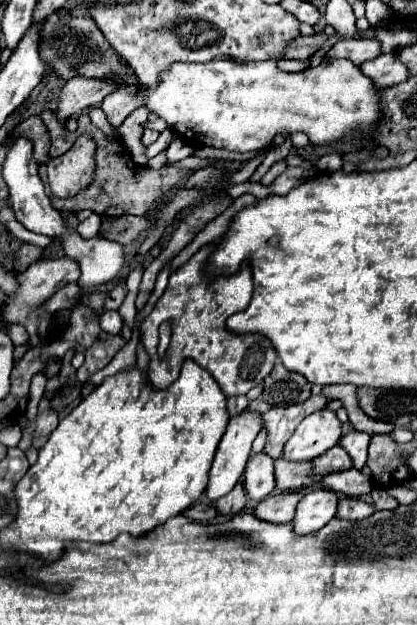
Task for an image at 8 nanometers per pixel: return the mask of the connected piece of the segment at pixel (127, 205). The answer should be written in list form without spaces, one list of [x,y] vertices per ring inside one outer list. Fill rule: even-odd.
[[[45,110],[45,112],[41,114],[41,120],[43,120],[43,124],[45,124],[45,128],[47,128],[49,136],[51,136],[49,158],[63,155],[69,150],[67,148],[75,142],[77,136],[81,136],[81,134],[85,134],[85,132],[93,134],[93,138],[95,138],[95,142],[97,142],[97,152],[95,152],[95,160],[97,160],[95,182],[93,182],[87,190],[79,192],[75,198],[65,198],[65,200],[61,200],[61,198],[53,196],[51,190],[49,190],[47,176],[45,176],[45,174],[47,174],[47,164],[45,163],[39,166],[39,176],[41,176],[41,180],[45,185],[45,194],[49,196],[51,206],[53,206],[55,210],[59,210],[59,212],[81,212],[81,210],[89,208],[89,210],[93,210],[93,212],[99,214],[99,216],[123,216],[123,214],[143,216],[149,208],[155,206],[157,198],[161,198],[165,192],[169,192],[169,190],[171,190],[179,180],[183,180],[183,176],[187,174],[187,172],[181,170],[181,168],[151,170],[151,168],[141,168],[141,166],[137,166],[137,164],[131,160],[131,156],[129,156],[127,148],[123,146],[123,142],[119,142],[121,138],[119,138],[119,136],[113,136],[113,138],[111,138],[111,136],[103,134],[99,128],[95,128],[95,126],[91,124],[89,118],[81,117],[78,119],[77,132],[67,132],[67,130],[63,130],[63,128],[55,128],[57,119],[55,112],[52,110]],[[57,138],[61,138],[61,146],[57,146],[57,142],[55,142]]]

